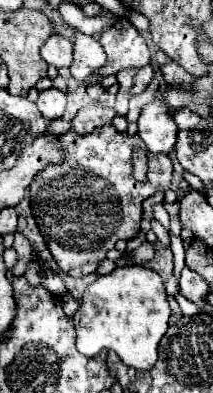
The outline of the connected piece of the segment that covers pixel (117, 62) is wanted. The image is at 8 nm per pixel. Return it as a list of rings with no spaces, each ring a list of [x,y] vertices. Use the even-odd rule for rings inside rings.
[[[121,17],[115,25],[105,29],[99,43],[107,53],[107,63],[97,75],[85,79],[85,83],[99,83],[101,77],[117,75],[121,69],[143,67],[149,63],[149,47],[127,17]]]

